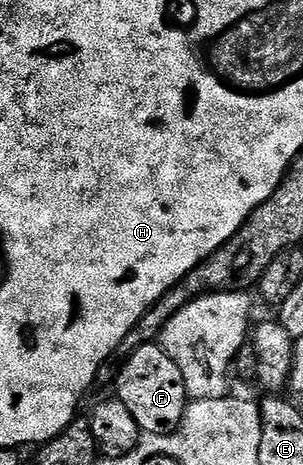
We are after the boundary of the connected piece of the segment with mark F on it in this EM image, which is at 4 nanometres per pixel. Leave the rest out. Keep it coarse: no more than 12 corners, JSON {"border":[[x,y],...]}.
{"border":[[158,342],[133,349],[114,395],[140,433],[165,436],[189,403]]}

